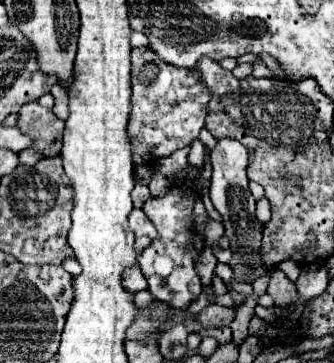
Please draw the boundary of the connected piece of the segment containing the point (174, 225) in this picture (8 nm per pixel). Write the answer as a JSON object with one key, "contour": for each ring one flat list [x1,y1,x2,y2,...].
{"contour":[[188,183,170,187,170,193,158,199,148,199,142,207,146,217,158,229,158,241,150,243,138,257,140,269,148,281,148,291,162,303,176,309,186,309,202,291,202,281,196,273,196,261,206,245,206,223,210,221,206,209,202,209,202,199,198,191,188,187]]}

